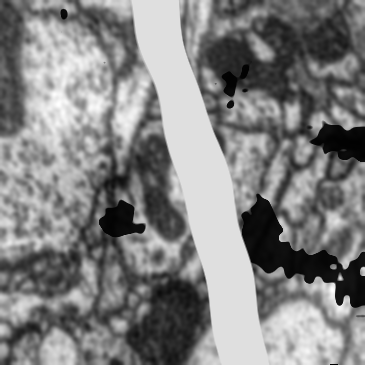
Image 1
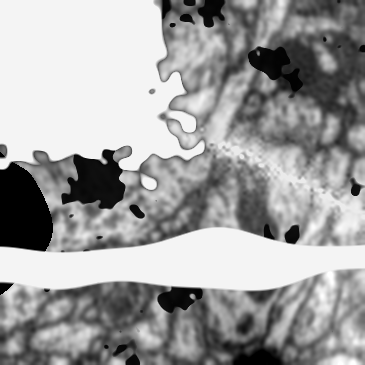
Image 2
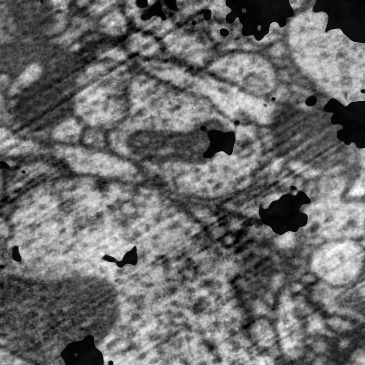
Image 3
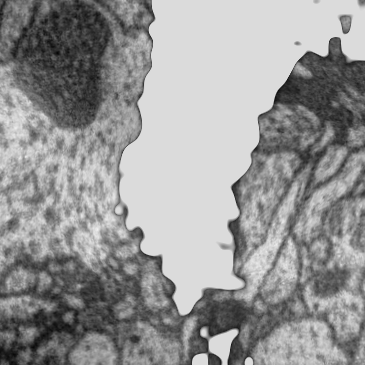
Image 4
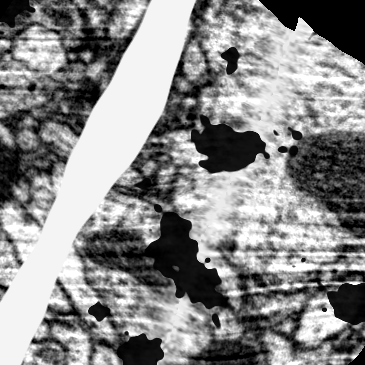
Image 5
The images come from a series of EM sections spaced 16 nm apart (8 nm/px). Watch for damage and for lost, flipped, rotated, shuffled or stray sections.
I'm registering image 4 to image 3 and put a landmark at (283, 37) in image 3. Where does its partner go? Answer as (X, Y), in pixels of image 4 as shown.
(309, 314)

